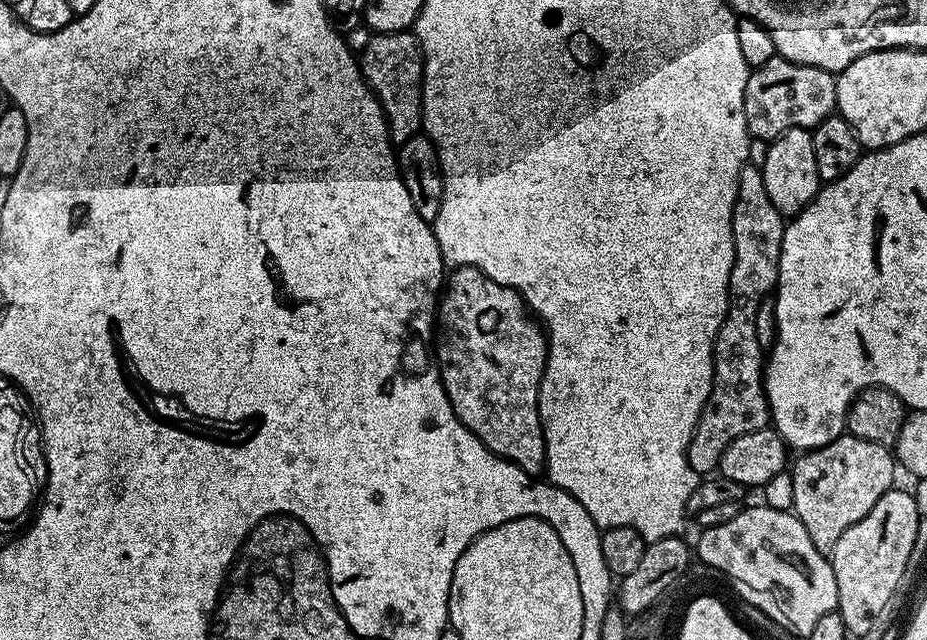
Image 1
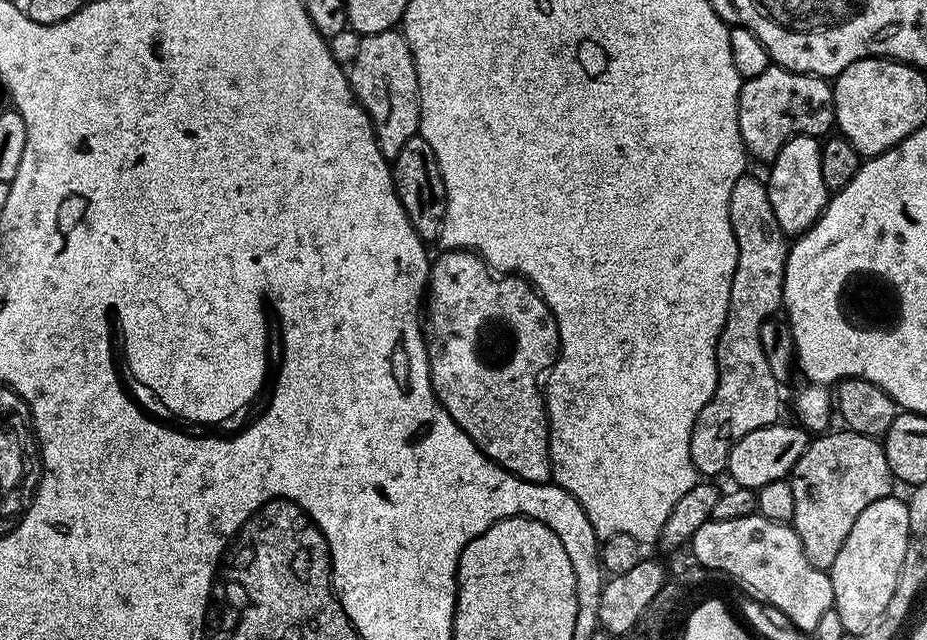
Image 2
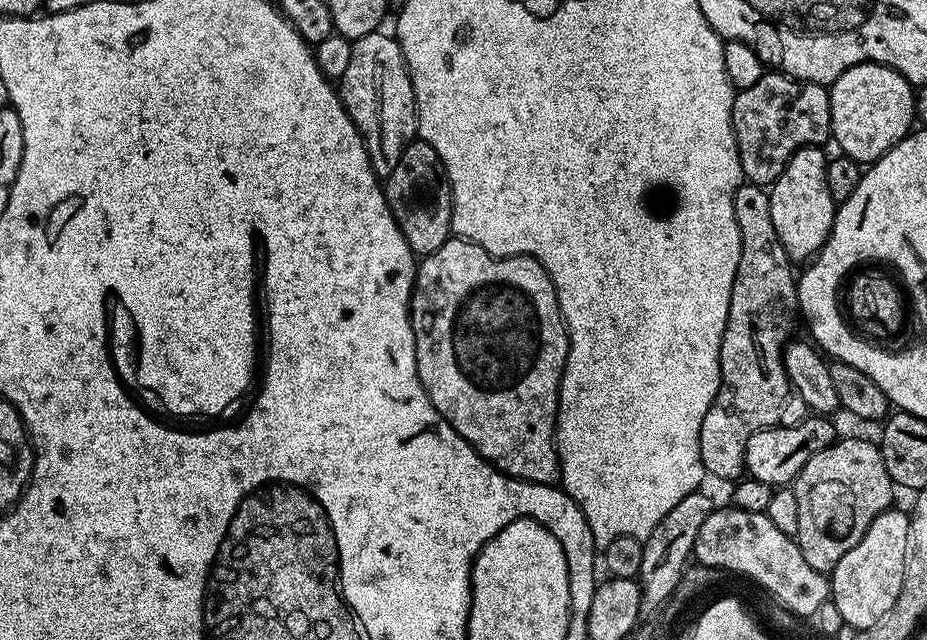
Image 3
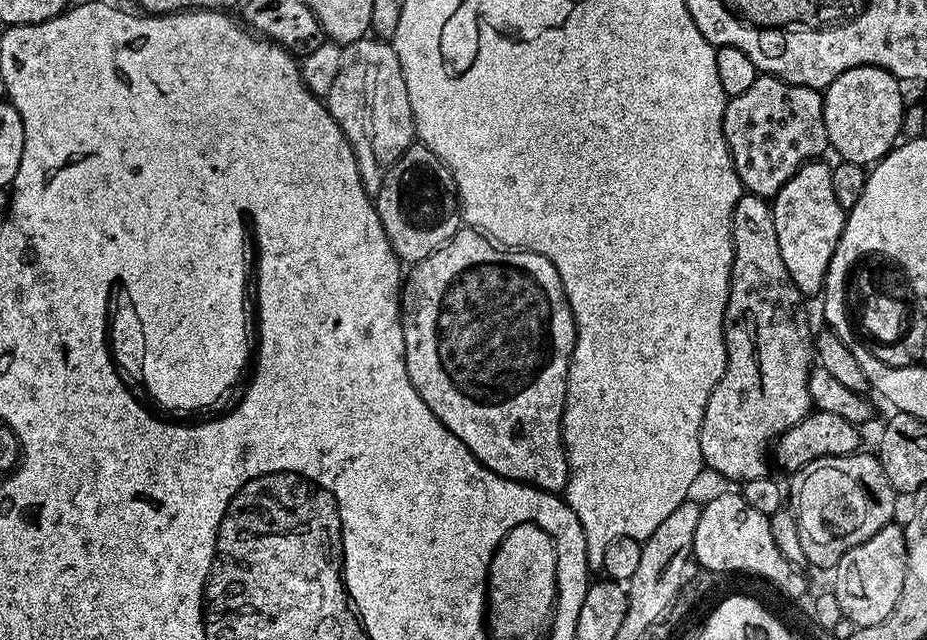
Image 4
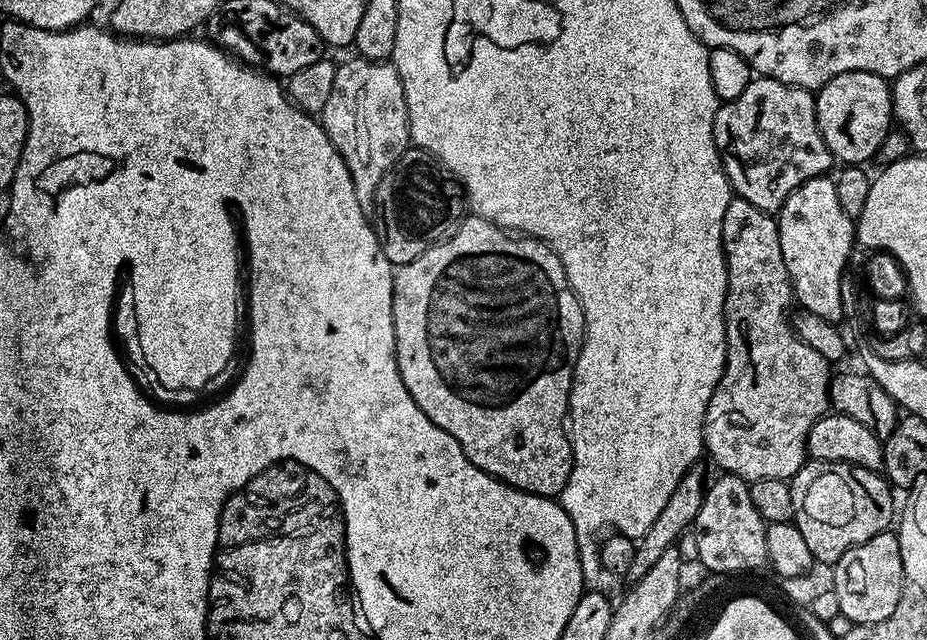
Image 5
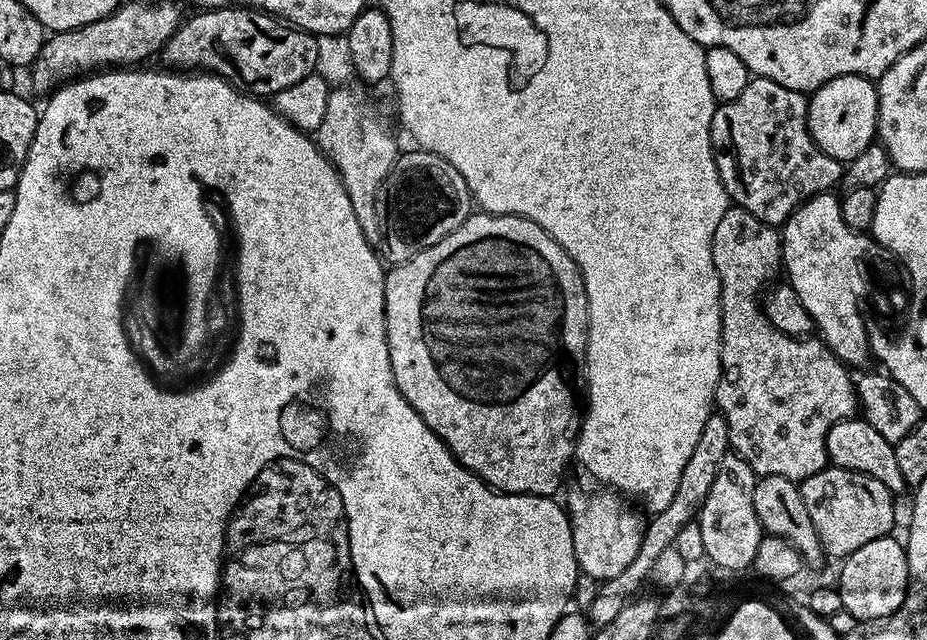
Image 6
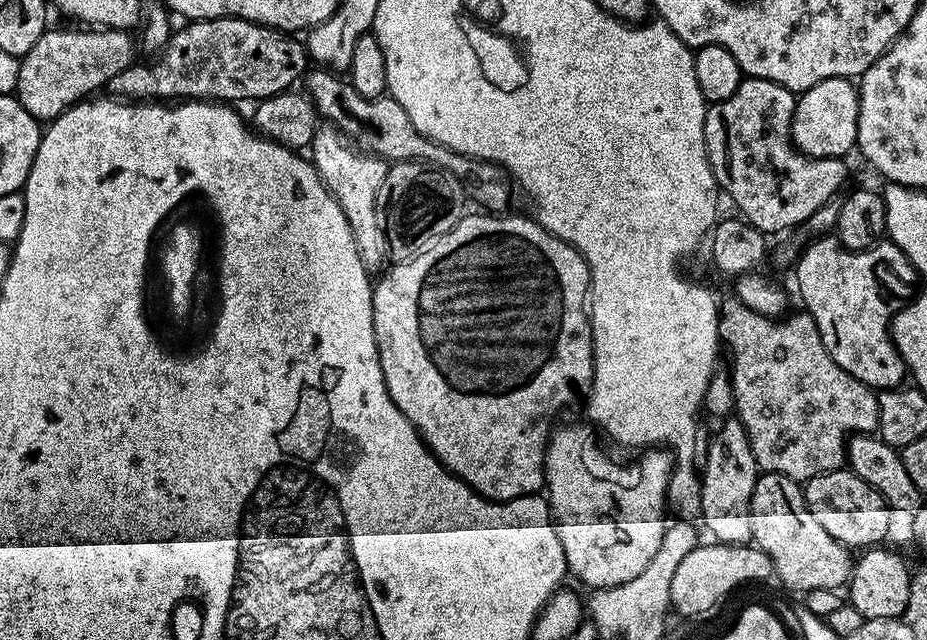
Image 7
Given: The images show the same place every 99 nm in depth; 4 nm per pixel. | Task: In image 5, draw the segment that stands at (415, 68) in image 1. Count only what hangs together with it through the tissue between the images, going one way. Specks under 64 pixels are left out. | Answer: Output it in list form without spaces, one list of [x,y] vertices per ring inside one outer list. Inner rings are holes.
[[[359,54],[353,57],[345,64],[336,64],[334,87],[318,119],[338,154],[342,154],[346,170],[350,170],[358,206],[371,213],[376,207],[378,182],[382,182],[398,158],[408,151],[412,135],[406,94],[395,64],[387,60],[366,60]]]

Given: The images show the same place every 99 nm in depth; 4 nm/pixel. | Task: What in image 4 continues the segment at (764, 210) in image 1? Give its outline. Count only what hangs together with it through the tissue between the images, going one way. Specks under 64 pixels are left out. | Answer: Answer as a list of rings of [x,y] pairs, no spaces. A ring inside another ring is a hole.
[[[745,194],[738,198],[738,202],[734,206],[734,214],[732,215],[732,249],[734,250],[732,277],[730,278],[730,286],[728,287],[728,305],[726,306],[726,314],[724,315],[726,370],[722,374],[718,386],[714,386],[714,390],[706,402],[706,410],[702,418],[702,430],[700,431],[700,445],[702,446],[704,467],[709,473],[711,471],[717,472],[724,480],[743,482],[769,475],[770,449],[773,447],[774,441],[783,432],[790,430],[790,426],[802,422],[802,418],[806,418],[808,413],[813,411],[814,407],[811,402],[808,376],[814,367],[814,328],[808,325],[808,312],[804,309],[806,297],[798,290],[798,286],[794,286],[794,282],[790,278],[790,270],[786,270],[786,262],[782,262],[782,254],[778,250],[778,233],[774,230],[772,206],[765,197]]]

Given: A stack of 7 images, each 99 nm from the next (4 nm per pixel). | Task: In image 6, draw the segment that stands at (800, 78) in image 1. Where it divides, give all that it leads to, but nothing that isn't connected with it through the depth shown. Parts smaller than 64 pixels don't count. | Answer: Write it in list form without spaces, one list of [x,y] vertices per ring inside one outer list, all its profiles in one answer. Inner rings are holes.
[[[752,78],[738,98],[725,100],[717,107],[710,126],[712,152],[716,155],[718,174],[729,201],[773,226],[783,226],[788,221],[788,215],[817,192],[832,192],[844,175],[845,165],[827,156],[812,141],[808,129],[808,101],[805,93],[786,90],[769,80]]]

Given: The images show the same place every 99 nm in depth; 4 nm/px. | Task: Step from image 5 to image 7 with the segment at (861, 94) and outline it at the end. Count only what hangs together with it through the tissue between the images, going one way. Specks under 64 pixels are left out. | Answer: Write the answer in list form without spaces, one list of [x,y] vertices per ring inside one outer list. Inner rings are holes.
[[[826,78],[826,82],[818,82],[818,86],[810,86],[810,90],[799,93],[796,109],[792,115],[792,143],[805,156],[814,159],[834,159],[847,157],[848,151],[856,148],[858,138],[858,106],[860,94],[857,85],[848,78]]]

